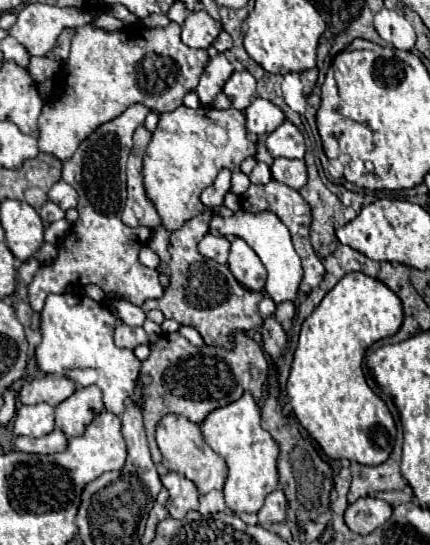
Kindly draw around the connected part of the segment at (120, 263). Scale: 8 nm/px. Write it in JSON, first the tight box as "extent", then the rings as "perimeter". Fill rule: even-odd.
{"extent":[29,104,165,312],"perimeter":[[[143,104],[129,106],[115,120],[105,122],[103,126],[99,126],[77,148],[77,152],[73,154],[73,158],[69,158],[69,160],[63,162],[63,180],[67,184],[71,184],[77,190],[77,194],[79,194],[79,204],[77,204],[79,220],[73,224],[69,236],[59,244],[57,258],[47,268],[39,268],[37,276],[29,284],[29,302],[31,302],[31,308],[35,312],[41,312],[41,308],[45,304],[45,298],[49,294],[63,294],[67,284],[79,284],[79,286],[97,284],[107,296],[111,296],[115,300],[125,298],[127,302],[131,302],[135,306],[141,306],[149,298],[161,298],[163,296],[165,288],[159,282],[157,270],[149,270],[149,268],[141,266],[139,260],[137,260],[141,246],[145,246],[147,240],[149,240],[149,236],[151,236],[151,230],[149,228],[141,228],[141,230],[129,228],[129,226],[125,226],[121,222],[121,212],[123,212],[125,196],[127,196],[125,194],[125,162],[127,162],[127,156],[131,154],[131,148],[133,148],[133,132],[137,130],[137,126],[141,126],[145,122],[147,114],[149,114],[149,110]]]}

